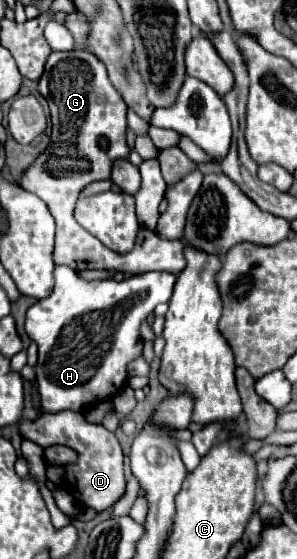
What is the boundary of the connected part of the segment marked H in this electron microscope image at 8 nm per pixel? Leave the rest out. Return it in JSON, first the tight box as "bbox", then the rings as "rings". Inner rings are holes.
{"bbox":[25,265,177,413],"rings":[[[63,265],[55,267],[55,287],[47,299],[37,301],[27,311],[25,329],[29,337],[39,347],[39,363],[35,367],[37,385],[41,395],[41,407],[47,413],[57,411],[85,411],[91,405],[103,403],[119,393],[127,383],[127,365],[143,351],[143,339],[139,335],[139,325],[147,315],[159,305],[167,303],[173,295],[173,285],[177,281],[175,273],[155,271],[143,273],[125,281],[85,281],[73,269]]]}

